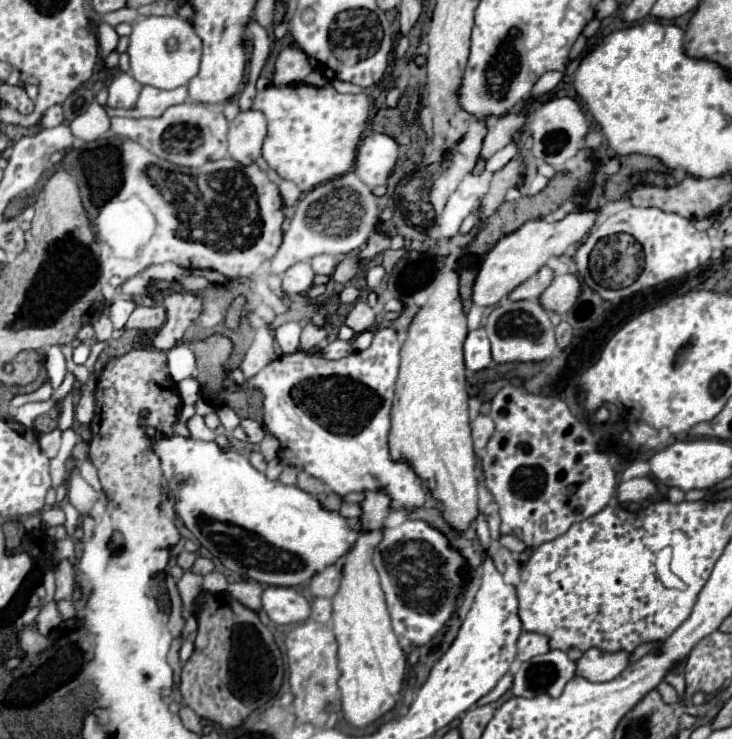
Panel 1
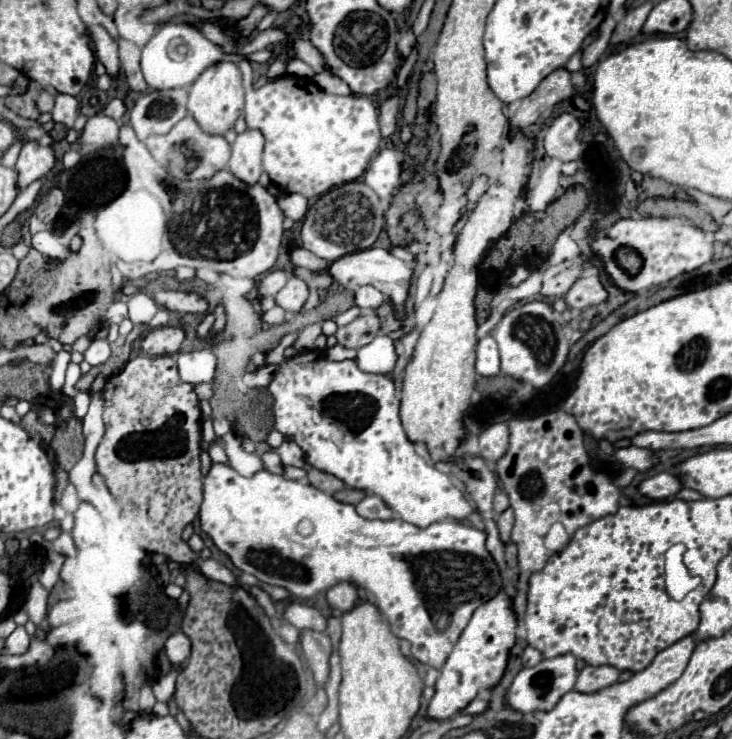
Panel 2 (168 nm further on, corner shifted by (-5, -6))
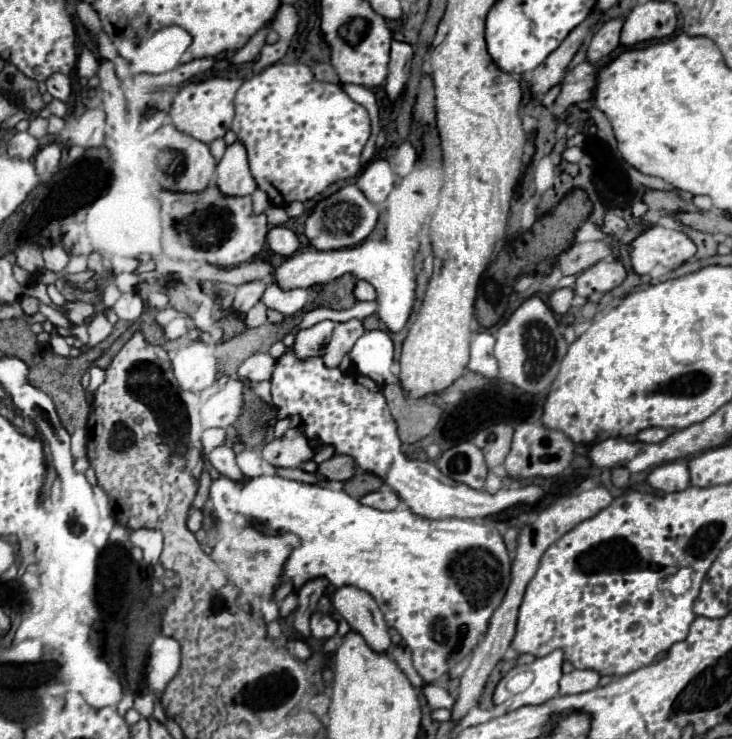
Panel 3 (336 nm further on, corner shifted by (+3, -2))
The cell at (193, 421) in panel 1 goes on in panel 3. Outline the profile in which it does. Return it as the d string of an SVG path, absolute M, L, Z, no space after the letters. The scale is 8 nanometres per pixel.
M222 444L222 446L214 448L214 450L208 454L208 458L210 458L212 466L214 466L220 474L232 476L232 480L244 480L244 478L246 478L246 476L238 470L236 460L234 460L234 450L232 450L230 446Z

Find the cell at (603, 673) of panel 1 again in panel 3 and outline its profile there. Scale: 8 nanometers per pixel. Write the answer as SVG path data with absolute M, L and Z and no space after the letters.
M572 670L570 674L564 674L560 680L560 694L582 694L598 686L600 674L594 670Z

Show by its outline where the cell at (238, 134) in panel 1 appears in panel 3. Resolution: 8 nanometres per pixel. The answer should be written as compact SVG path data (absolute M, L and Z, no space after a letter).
M240 140L230 144L218 162L216 186L228 196L244 196L256 190L256 182L248 166L248 154Z

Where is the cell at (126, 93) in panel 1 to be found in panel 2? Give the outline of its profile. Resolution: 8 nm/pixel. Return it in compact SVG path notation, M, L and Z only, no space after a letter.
M114 98L114 100L104 108L104 116L110 116L110 118L114 118L114 120L122 120L122 118L124 118L124 112L126 112L124 102L118 100L118 98Z

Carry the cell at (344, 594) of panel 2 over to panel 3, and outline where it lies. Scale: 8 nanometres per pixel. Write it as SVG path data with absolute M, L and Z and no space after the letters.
M344 586L332 594L332 606L356 632L362 634L372 650L386 652L390 648L390 632L386 620L372 596L360 592L358 588Z

